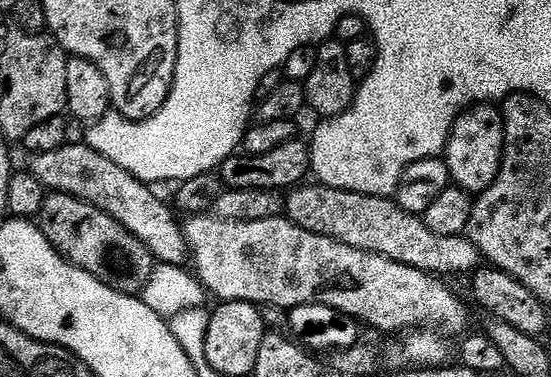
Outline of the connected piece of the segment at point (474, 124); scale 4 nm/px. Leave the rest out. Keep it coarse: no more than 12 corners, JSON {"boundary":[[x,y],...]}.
{"boundary":[[464,110],[445,140],[451,183],[489,189],[503,160],[503,116]]}

